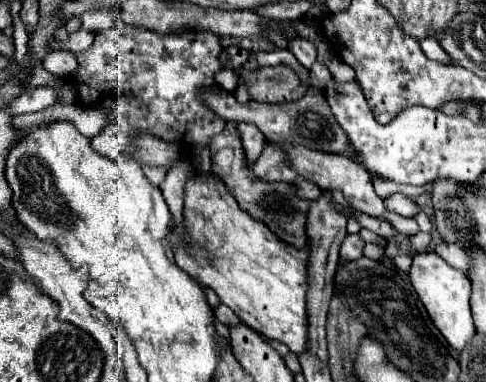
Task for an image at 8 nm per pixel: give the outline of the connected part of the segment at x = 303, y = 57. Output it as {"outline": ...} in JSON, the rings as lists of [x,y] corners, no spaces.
{"outline":[[[296,38],[296,40],[290,40],[288,42],[288,50],[296,56],[296,60],[306,66],[306,68],[312,68],[312,64],[316,62],[316,48],[312,42],[304,40],[304,38]]]}

